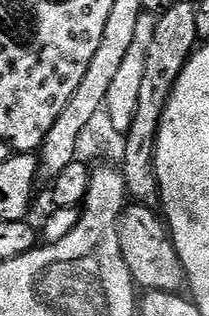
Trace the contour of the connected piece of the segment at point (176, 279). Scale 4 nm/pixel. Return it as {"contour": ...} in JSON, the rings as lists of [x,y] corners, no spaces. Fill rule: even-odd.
{"contour":[[[126,204],[118,225],[119,247],[134,282],[140,288],[142,285],[142,290],[162,289],[168,293],[176,293],[186,284],[185,269],[164,220],[158,214],[156,217],[153,212],[148,205]]]}

